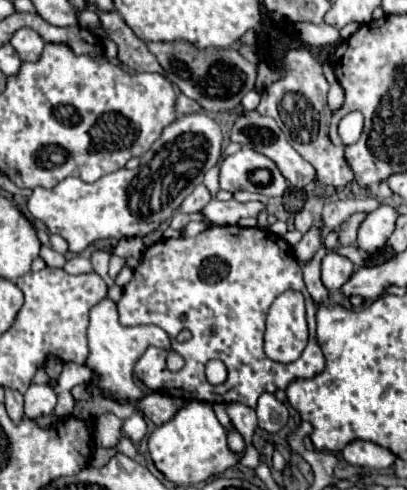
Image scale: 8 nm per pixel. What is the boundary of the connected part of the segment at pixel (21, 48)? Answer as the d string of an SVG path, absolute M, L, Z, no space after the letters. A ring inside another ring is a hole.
M20 28L14 32L10 44L16 48L20 60L38 60L40 52L44 48L44 40L42 36L38 36L38 32L34 32L32 28Z

